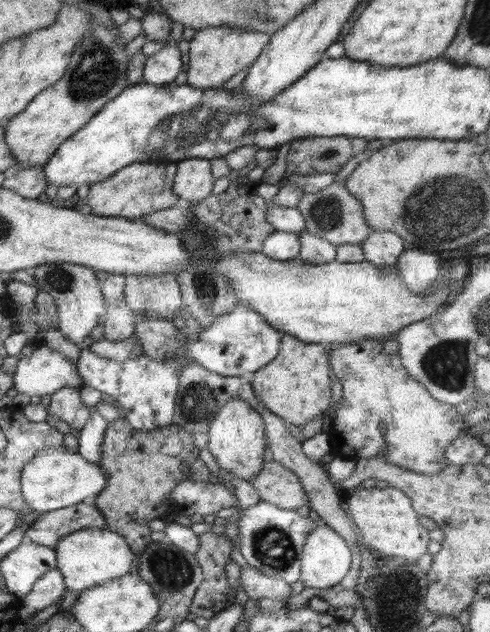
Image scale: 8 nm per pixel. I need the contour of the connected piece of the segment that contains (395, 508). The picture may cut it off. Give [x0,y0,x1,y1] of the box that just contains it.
[344,485,428,566]

